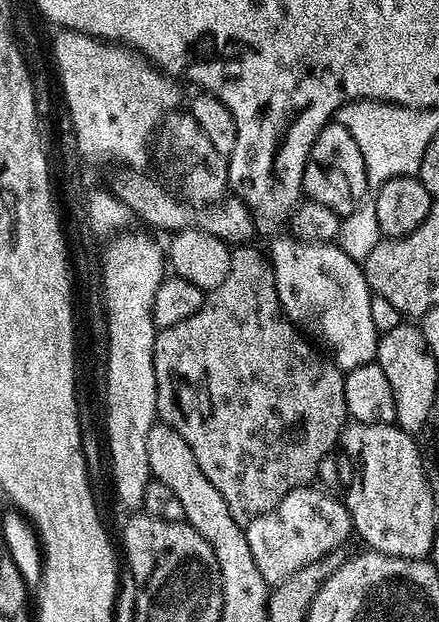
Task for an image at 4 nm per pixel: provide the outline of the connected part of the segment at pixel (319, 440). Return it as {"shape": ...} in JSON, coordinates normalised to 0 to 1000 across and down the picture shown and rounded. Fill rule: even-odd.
{"shape":[[[576,391],[542,392],[526,405],[526,436],[517,436],[517,449],[508,449],[499,461],[469,469],[458,498],[435,506],[435,513],[417,513],[417,519],[399,519],[399,526],[360,529],[358,543],[349,553],[358,669],[364,682],[390,686],[408,693],[408,699],[417,699],[417,707],[426,711],[426,719],[435,719],[435,727],[444,732],[444,740],[453,743],[462,764],[481,770],[483,780],[499,788],[499,796],[508,796],[535,841],[554,847],[590,834],[590,828],[608,828],[608,822],[617,822],[638,809],[645,796],[706,778],[722,765],[727,744],[736,744],[740,733],[770,720],[790,682],[781,641],[786,600],[770,593],[738,566],[720,568],[692,548],[697,543],[688,531],[651,510],[631,479],[631,457],[615,415],[597,402],[595,407],[576,395]]]}

